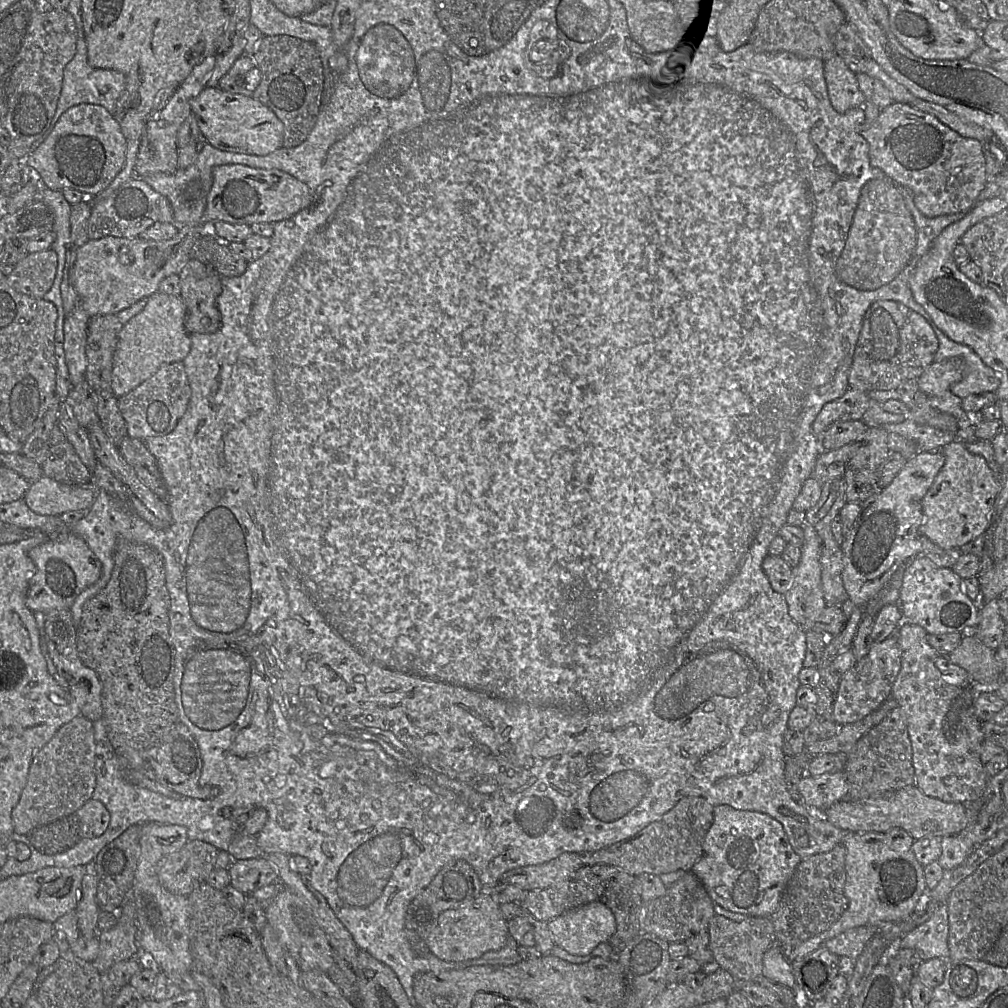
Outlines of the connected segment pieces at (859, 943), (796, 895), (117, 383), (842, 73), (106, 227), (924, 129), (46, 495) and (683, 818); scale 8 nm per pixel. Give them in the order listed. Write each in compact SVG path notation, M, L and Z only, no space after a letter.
M864 925L851 928L825 941L823 946L839 957L847 956L856 960L863 952L867 943L883 926Z
M841 842L829 852L802 859L794 871L777 909L769 917L786 958L801 943L829 929L847 909L845 857L846 848Z
M158 290L147 298L144 309L123 326L113 357L110 388L117 398L139 386L161 366L185 359L191 349L185 318L186 306L182 298Z
M835 55L826 60L824 71L829 98L837 112L846 113L866 103L866 97L859 87L856 73L841 57Z
M133 177L121 184L108 197L93 202L87 223L87 234L89 239L94 240L106 236L134 238L139 237L156 222L173 222L173 209L169 200L143 179Z
M894 102L884 108L877 120L864 131L863 136L870 146L872 165L907 188L912 193L918 210L928 218L967 213L978 202L980 193L988 184L981 143L960 135L934 115L918 110L908 103Z
M43 475L30 485L23 499L39 515L61 515L67 511L88 510L95 494L92 485L65 484Z
M684 797L660 819L650 823L634 836L595 852L581 853L583 865L606 864L620 868L633 876L643 873L659 876L679 869L689 872L702 855L703 840L713 823L713 809L714 806L704 797Z

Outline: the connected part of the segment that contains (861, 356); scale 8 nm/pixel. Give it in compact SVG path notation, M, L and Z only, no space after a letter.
M876 301L863 318L849 370L849 388L869 394L878 390L896 390L905 381L918 379L934 362L938 348L934 329L924 317L901 302Z

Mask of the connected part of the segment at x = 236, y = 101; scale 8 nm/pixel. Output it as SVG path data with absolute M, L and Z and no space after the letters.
M206 87L190 102L200 132L207 143L228 152L264 156L283 147L284 125L260 101L218 87Z

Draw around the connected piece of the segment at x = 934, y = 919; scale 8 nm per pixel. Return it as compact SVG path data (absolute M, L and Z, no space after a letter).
M942 904L929 920L902 937L900 947L913 949L920 961L931 958L949 961L948 935L948 907Z

